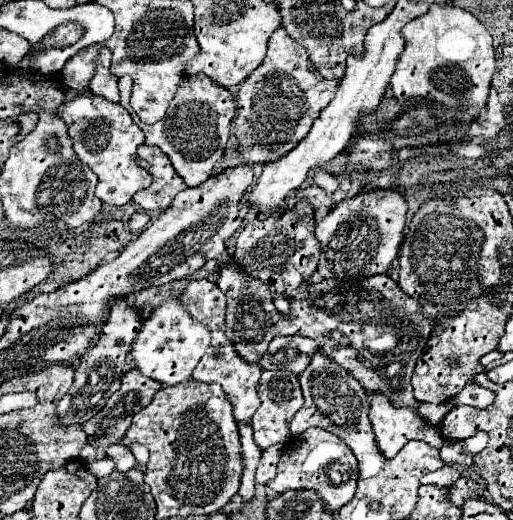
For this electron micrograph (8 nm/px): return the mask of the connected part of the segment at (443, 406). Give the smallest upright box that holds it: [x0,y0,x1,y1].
[417,403,451,419]

